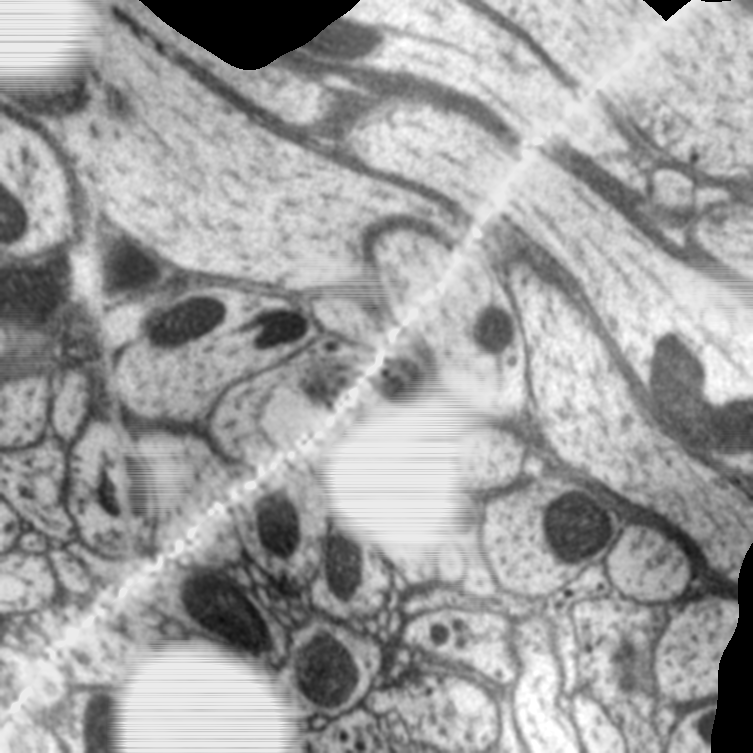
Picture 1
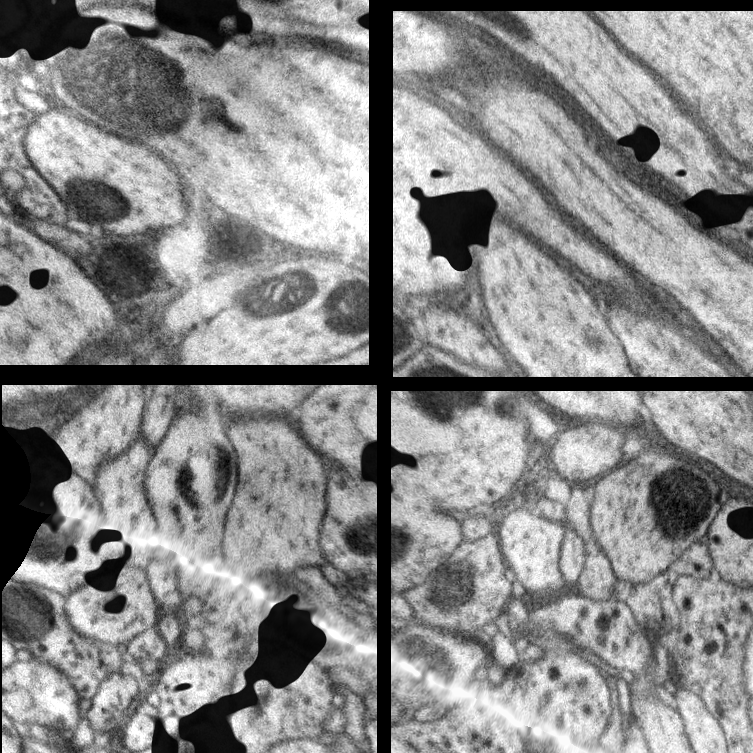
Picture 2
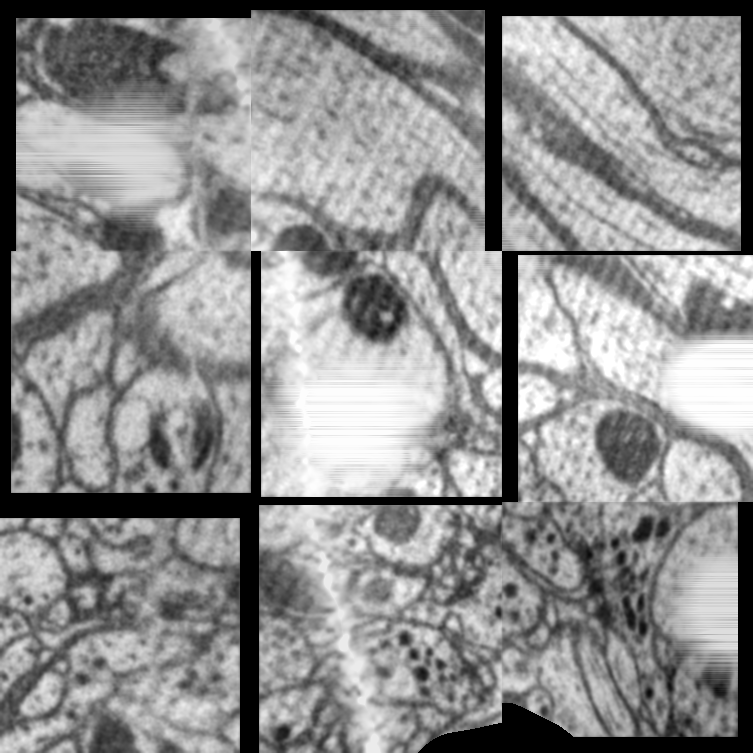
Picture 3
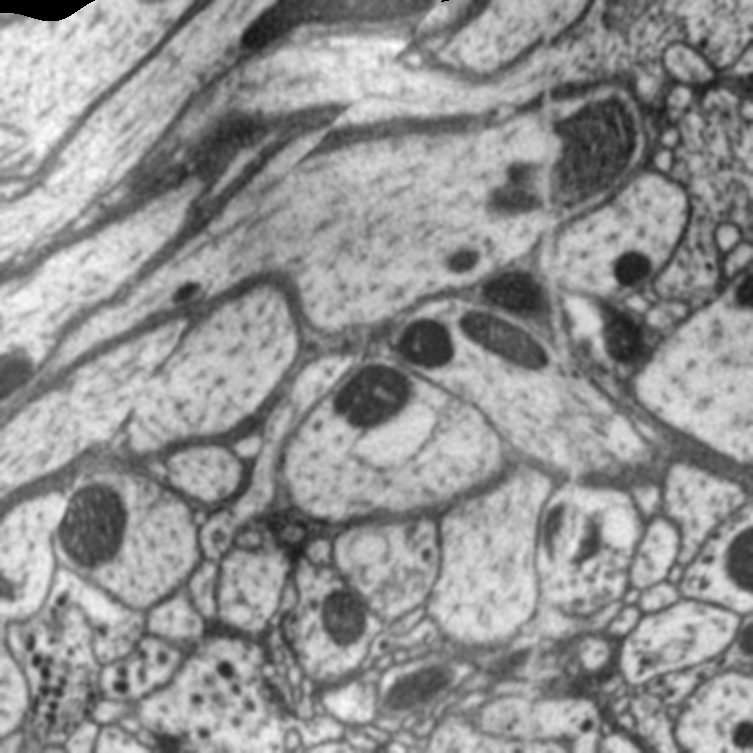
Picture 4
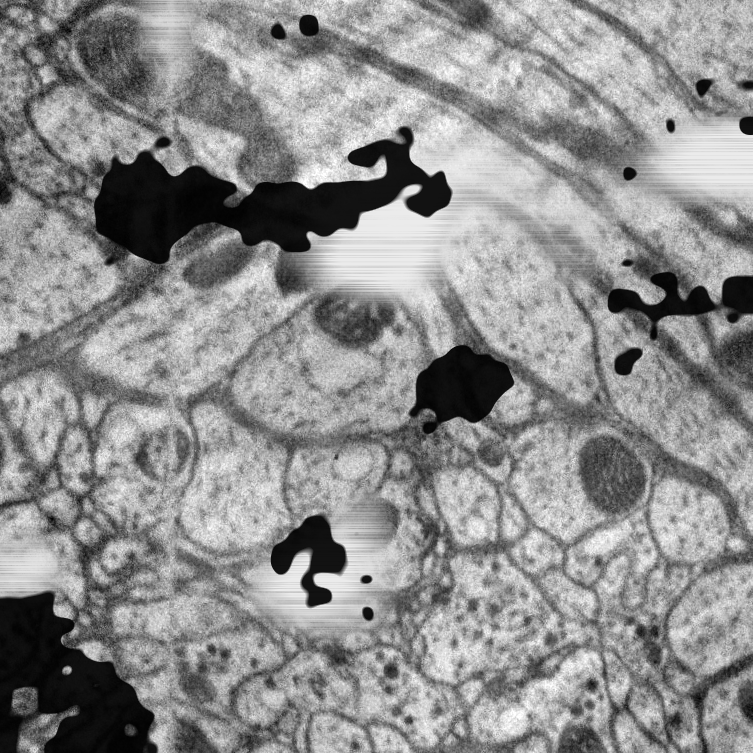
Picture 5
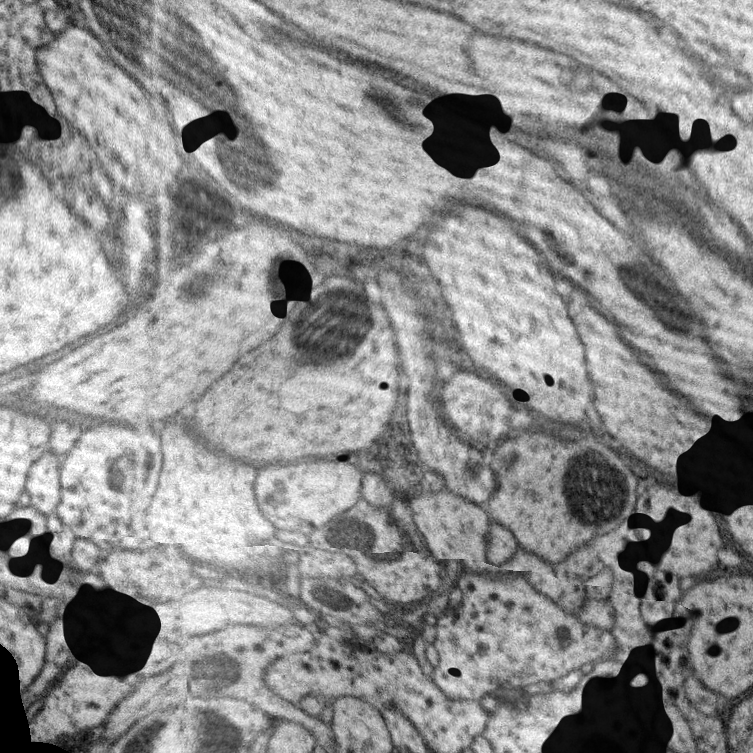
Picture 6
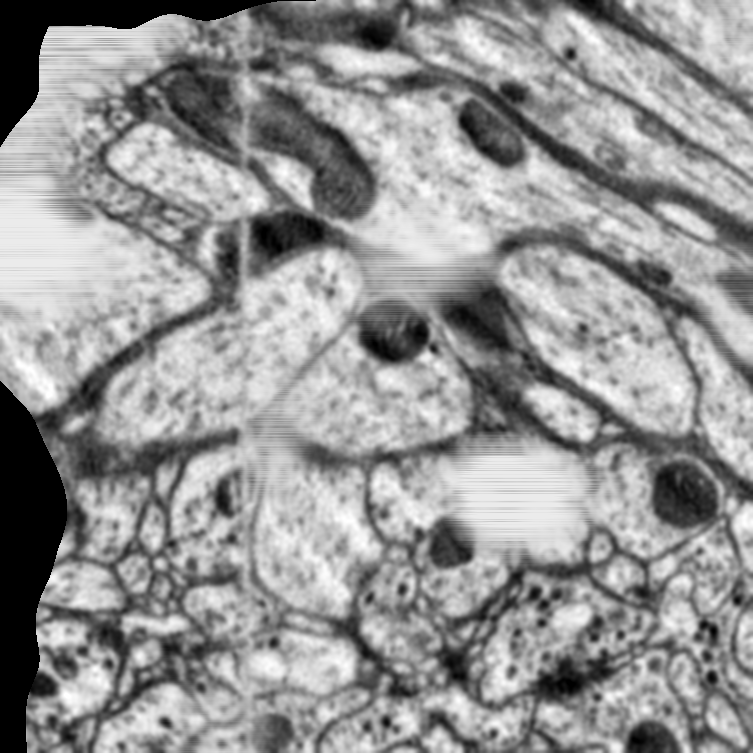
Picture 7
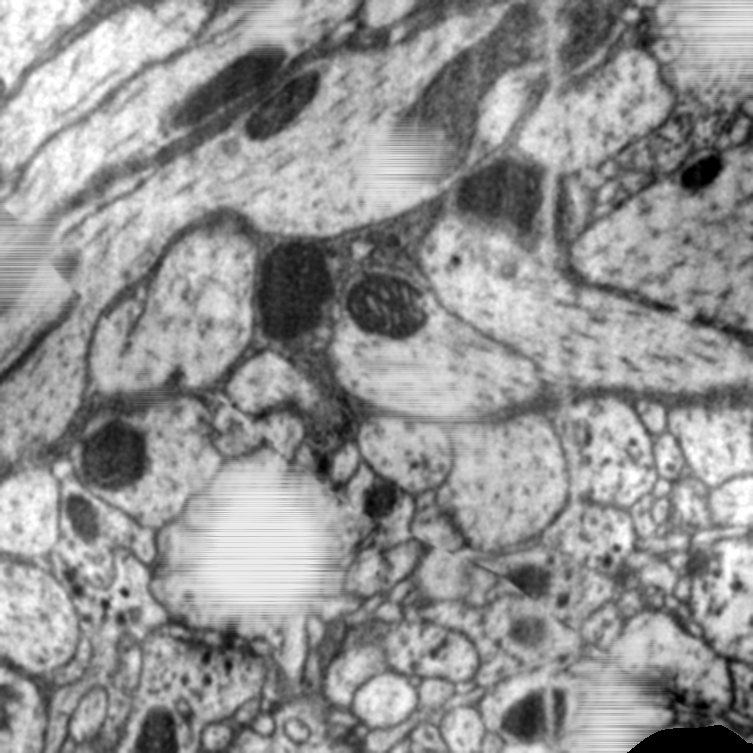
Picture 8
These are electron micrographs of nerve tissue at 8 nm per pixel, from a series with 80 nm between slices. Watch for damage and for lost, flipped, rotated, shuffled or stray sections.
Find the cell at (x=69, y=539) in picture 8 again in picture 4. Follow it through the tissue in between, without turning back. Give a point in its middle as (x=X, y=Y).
(x=113, y=629)

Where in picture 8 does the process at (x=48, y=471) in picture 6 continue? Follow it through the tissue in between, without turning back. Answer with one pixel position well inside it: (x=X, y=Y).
(x=669, y=457)

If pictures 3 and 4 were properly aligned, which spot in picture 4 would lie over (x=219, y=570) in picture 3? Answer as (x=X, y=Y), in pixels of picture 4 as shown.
(x=485, y=631)

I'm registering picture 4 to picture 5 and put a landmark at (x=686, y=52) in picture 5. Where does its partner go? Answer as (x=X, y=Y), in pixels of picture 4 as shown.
(x=41, y=125)

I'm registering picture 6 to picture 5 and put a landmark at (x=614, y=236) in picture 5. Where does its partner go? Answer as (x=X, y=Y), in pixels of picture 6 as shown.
(x=608, y=239)

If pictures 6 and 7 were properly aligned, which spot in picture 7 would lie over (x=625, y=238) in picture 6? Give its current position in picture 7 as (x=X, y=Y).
(x=714, y=250)

